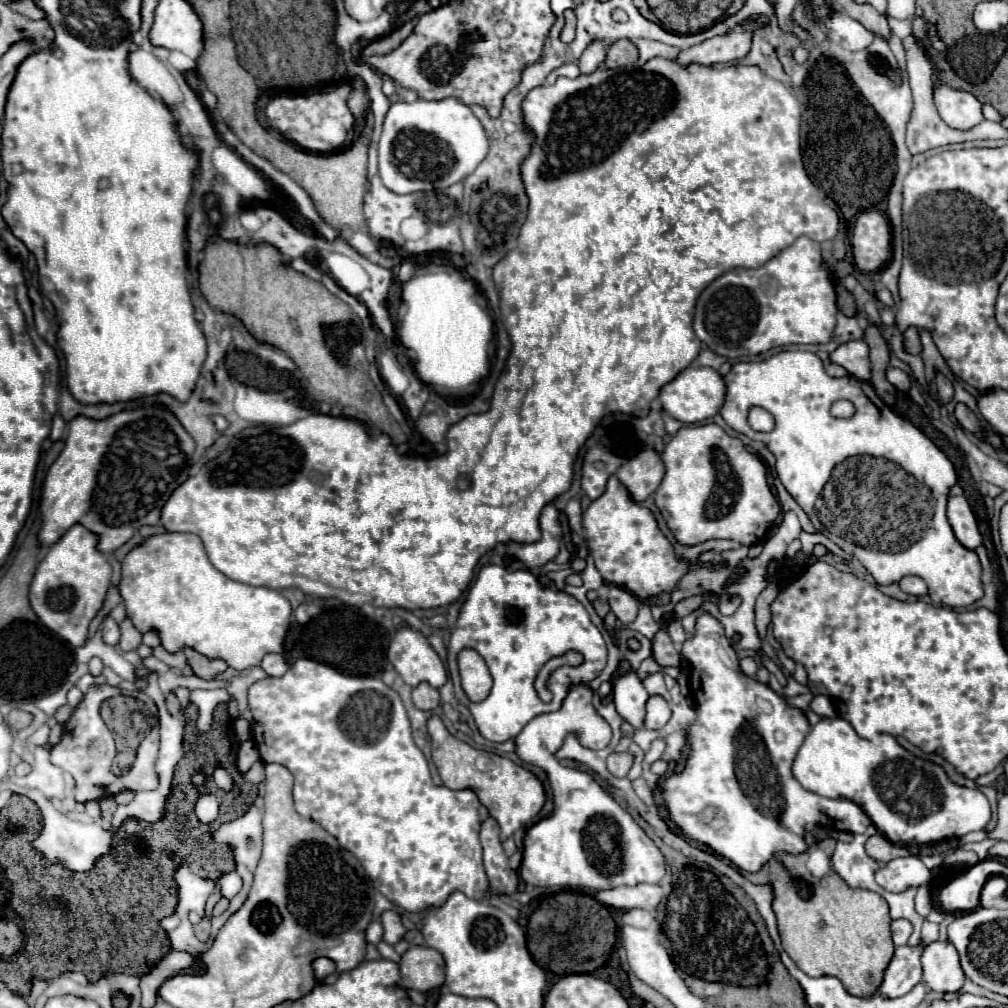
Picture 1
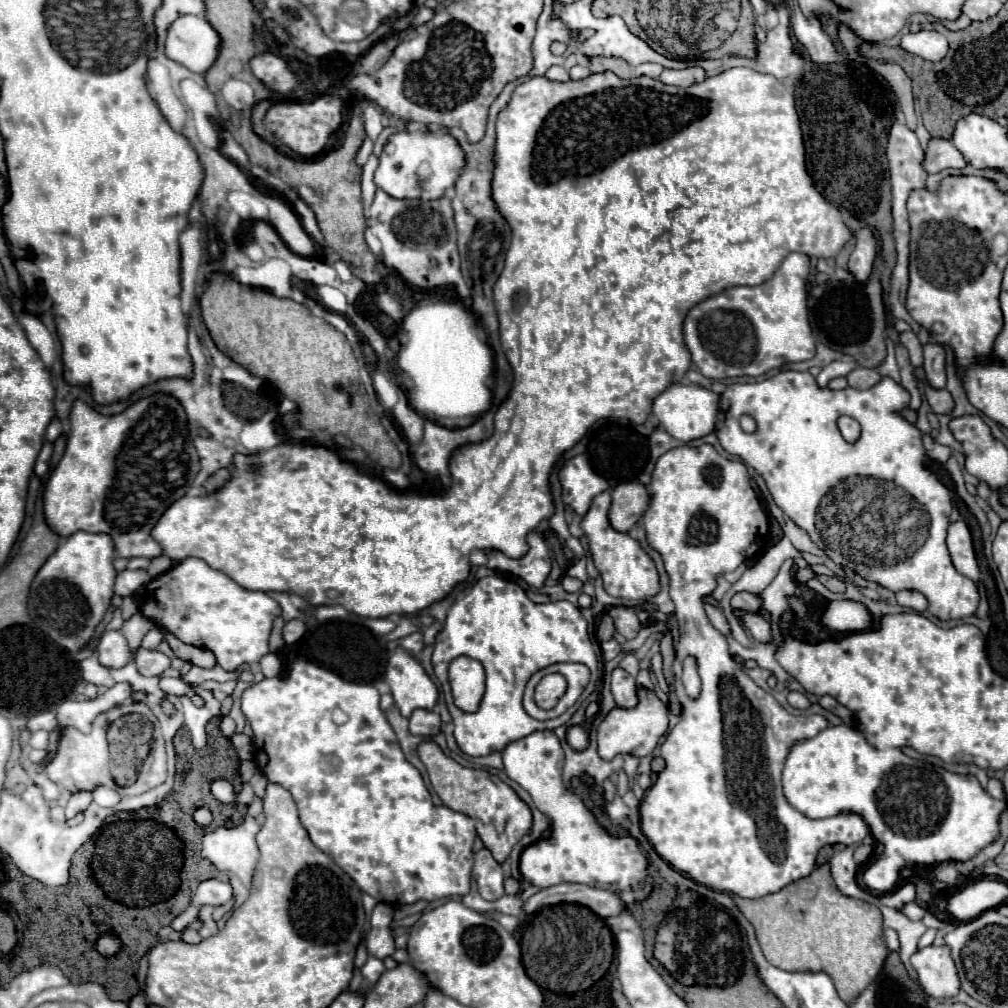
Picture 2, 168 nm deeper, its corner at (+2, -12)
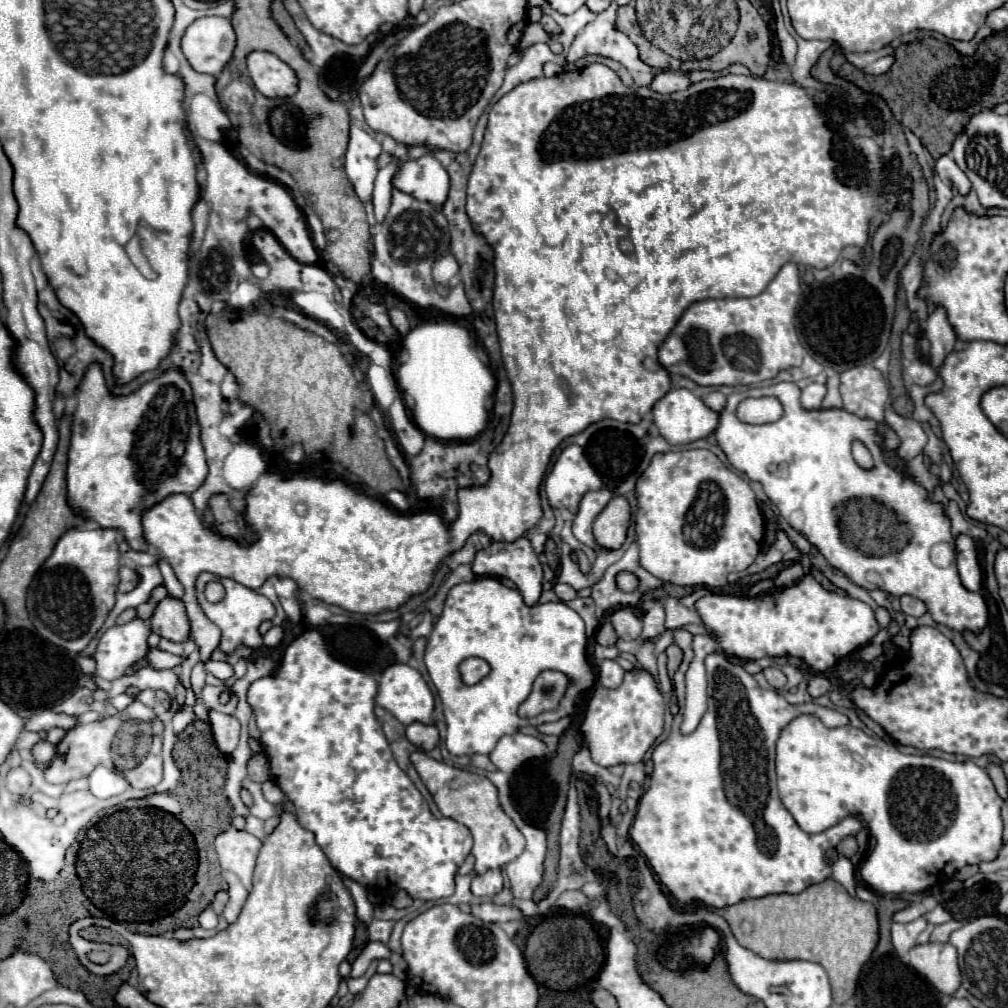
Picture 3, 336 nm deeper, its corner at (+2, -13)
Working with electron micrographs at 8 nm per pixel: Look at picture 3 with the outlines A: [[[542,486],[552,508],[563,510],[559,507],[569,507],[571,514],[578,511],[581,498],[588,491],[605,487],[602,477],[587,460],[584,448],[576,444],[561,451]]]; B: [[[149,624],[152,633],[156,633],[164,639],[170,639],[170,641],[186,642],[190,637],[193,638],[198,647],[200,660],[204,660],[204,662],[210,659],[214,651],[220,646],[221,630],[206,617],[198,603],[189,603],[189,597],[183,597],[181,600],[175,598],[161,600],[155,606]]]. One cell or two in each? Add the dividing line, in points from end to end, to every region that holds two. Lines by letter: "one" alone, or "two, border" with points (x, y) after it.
A: one
B: two, border (179, 600), (182, 602), (185, 614), (189, 620), (190, 636)

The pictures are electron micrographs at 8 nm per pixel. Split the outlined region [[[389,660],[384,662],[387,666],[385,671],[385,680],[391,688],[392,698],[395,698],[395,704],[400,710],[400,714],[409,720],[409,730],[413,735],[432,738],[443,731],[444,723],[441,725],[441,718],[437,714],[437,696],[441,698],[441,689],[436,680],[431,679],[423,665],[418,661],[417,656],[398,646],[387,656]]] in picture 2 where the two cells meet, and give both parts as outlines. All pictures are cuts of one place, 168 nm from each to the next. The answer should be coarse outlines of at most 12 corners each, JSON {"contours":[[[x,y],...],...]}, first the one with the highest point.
{"contours":[[[398,646],[385,680],[407,719],[437,708],[441,689],[417,656]],[[437,709],[414,710],[411,734],[432,738],[443,731]]]}

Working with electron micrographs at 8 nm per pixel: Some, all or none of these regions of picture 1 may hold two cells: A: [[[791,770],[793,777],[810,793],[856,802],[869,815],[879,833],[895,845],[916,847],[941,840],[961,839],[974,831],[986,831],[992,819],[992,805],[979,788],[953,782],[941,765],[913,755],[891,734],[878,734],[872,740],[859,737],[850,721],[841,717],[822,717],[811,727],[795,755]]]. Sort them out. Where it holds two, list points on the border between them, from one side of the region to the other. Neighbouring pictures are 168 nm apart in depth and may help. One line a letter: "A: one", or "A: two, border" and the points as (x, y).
A: one

